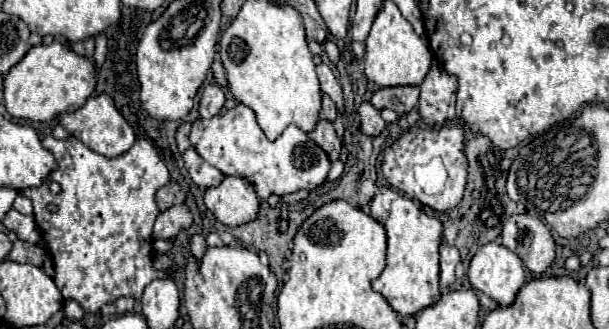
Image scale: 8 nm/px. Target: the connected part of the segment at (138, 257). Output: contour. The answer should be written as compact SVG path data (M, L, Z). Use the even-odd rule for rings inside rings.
M46 135L42 145L54 155L58 167L40 187L26 187L18 193L26 195L34 205L34 221L54 261L54 283L62 297L78 301L86 313L100 313L104 305L120 297L140 301L148 283L172 277L172 273L154 269L152 227L160 215L154 197L160 187L170 183L170 171L154 143L136 139L130 151L114 159L86 149L76 137L60 141ZM50 181L60 183L60 195L50 193ZM48 203L56 205L54 213L46 209Z

